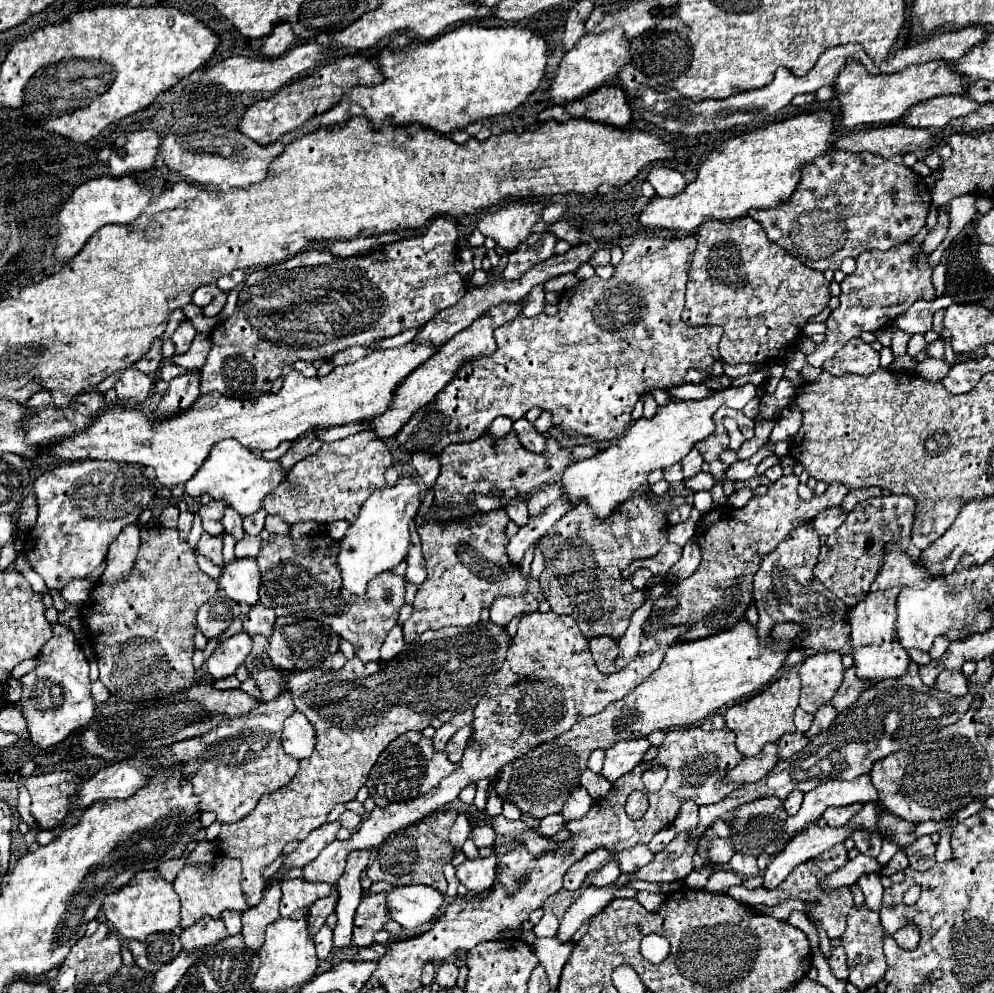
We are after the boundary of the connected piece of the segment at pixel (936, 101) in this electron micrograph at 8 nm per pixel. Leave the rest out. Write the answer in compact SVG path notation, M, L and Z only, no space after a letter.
M954 94L946 98L930 98L912 106L908 114L902 116L902 124L916 128L942 128L952 118L962 118L978 110L978 102L964 94Z

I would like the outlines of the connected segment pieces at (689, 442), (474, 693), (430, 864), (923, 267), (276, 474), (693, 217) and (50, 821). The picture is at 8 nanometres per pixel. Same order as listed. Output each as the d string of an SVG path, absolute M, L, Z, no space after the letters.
M744 384L736 388L718 390L702 400L670 400L666 406L658 406L656 414L650 420L636 420L612 446L588 460L580 460L568 466L562 476L564 494L570 498L572 504L590 504L598 518L610 516L612 510L620 502L630 498L634 492L644 492L646 496L652 496L647 481L652 470L680 462L694 448L696 442L708 438L714 432L712 416L720 406L742 410L754 396L756 386Z
M490 620L476 626L466 626L466 628L448 626L438 632L424 632L418 642L406 644L404 650L382 672L376 672L370 676L366 674L364 662L354 658L354 660L348 660L346 666L342 666L342 670L338 672L322 672L320 668L316 668L316 670L296 672L286 678L286 690L296 700L298 710L304 710L302 714L316 728L316 738L318 738L316 750L310 758L300 760L300 770L288 786L284 786L278 792L266 794L258 802L258 806L236 824L224 824L216 840L218 850L224 856L238 858L244 866L242 892L246 894L248 908L252 908L254 904L262 900L262 890L266 882L262 878L262 870L280 856L282 848L288 842L294 842L294 840L302 842L312 830L322 826L326 822L326 816L336 804L354 800L356 792L366 784L368 772L372 770L380 752L386 750L386 746L390 746L394 738L410 730L420 732L434 718L448 722L450 718L454 718L454 714L460 714L478 704L478 700L488 690L494 674L502 668L510 642L512 638L506 632L506 628L496 626Z
M438 810L438 812L430 814L426 820L422 820L420 824L390 834L382 842L374 862L366 870L368 878L372 882L384 880L394 886L428 884L428 886L436 888L440 894L446 894L446 878L442 874L442 868L444 868L444 864L448 864L452 860L452 854L454 854L454 848L448 840L448 830L454 824L456 816L458 816L456 810Z
M906 242L890 250L862 252L856 258L856 270L842 280L840 288L840 306L832 310L830 318L826 320L826 340L818 344L810 356L806 356L808 364L816 368L844 348L850 338L890 326L916 300L934 300L932 268L928 264L928 254L922 250L922 242Z
M222 440L218 442L210 456L206 458L204 466L186 482L186 494L192 498L198 498L202 494L212 496L214 500L224 500L228 506L238 510L242 516L254 514L262 508L264 498L274 492L278 486L286 486L288 490L294 488L288 482L288 470L282 470L280 462L268 462L260 454L254 454L246 450L236 440Z
M816 110L816 112L802 112L792 118L786 118L776 124L768 124L764 128L756 128L748 134L742 134L738 138L726 140L720 148L712 150L712 154L704 160L700 166L696 182L688 184L684 192L672 196L672 198L660 198L654 196L654 200L642 210L640 214L640 224L644 226L658 226L658 228L668 228L674 232L692 232L696 230L702 222L706 220L734 220L742 218L750 208L774 208L780 202L788 202L790 194L794 194L798 182L800 182L800 170L814 162L814 158L822 154L832 154L834 152L834 120L836 116L826 110Z
M50 772L28 776L26 788L32 796L32 814L42 830L58 828L70 812L70 798L80 788L82 780L70 772Z

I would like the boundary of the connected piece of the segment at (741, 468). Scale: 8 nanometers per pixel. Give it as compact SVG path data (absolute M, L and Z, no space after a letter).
M762 446L752 458L748 458L748 460L740 460L740 462L732 464L732 466L728 468L728 472L726 472L726 480L742 482L742 480L752 478L752 476L756 474L756 466L760 464L760 460L762 460L764 456L770 456L770 454L772 454L770 446Z

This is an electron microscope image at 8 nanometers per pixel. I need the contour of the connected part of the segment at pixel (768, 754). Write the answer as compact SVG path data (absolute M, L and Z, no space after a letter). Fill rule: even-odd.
M776 742L766 744L762 748L762 752L754 758L744 758L734 770L730 770L730 774L726 776L728 782L758 782L762 780L766 774L770 774L774 770L774 766L778 764L778 746Z

